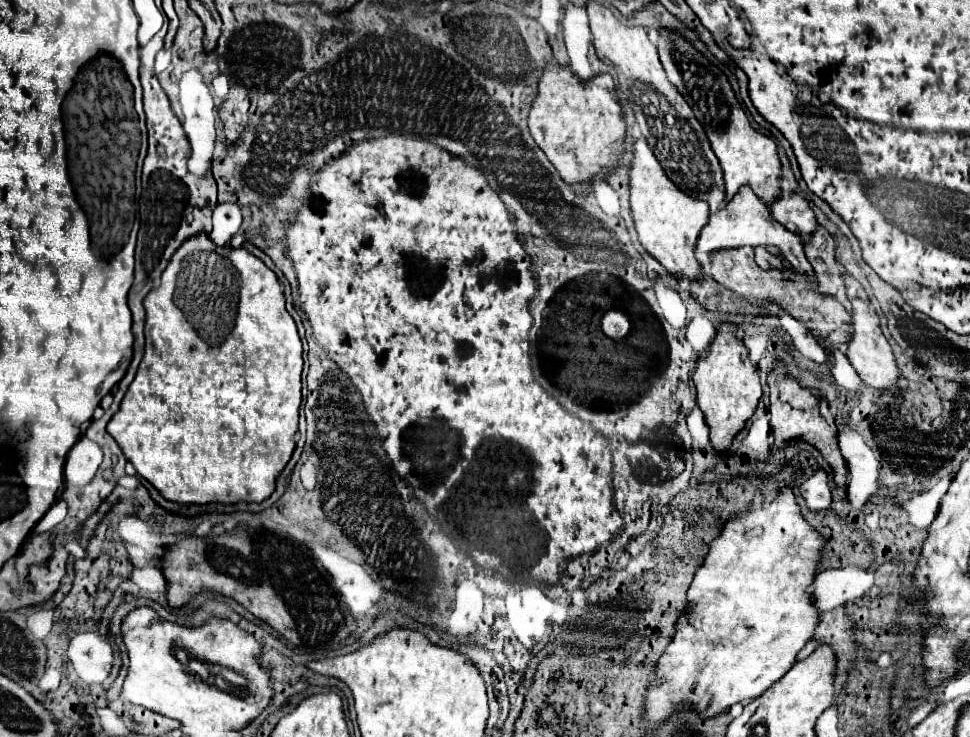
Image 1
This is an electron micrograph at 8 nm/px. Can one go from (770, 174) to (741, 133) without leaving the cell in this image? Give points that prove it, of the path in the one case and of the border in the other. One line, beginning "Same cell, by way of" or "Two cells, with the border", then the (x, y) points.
Same cell, by way of (755, 170)

